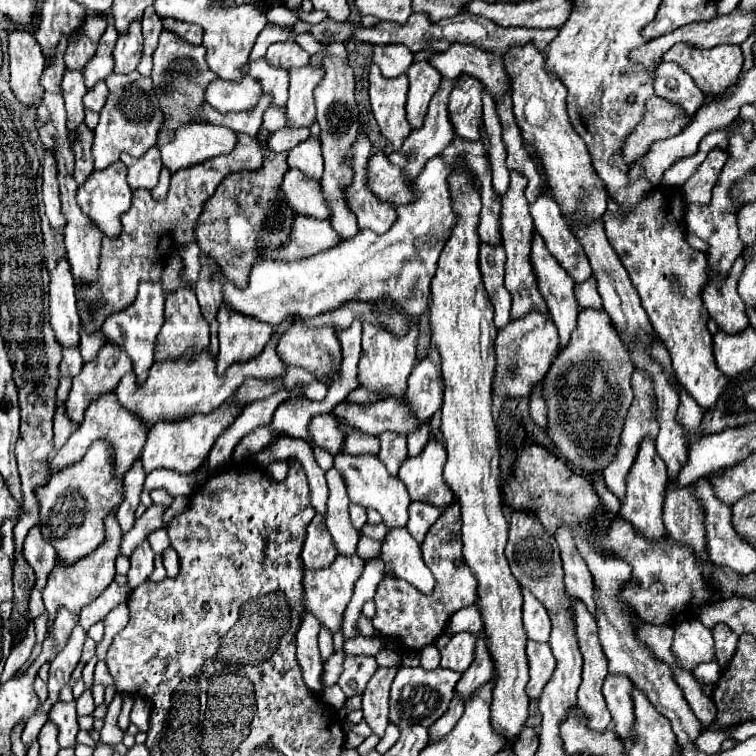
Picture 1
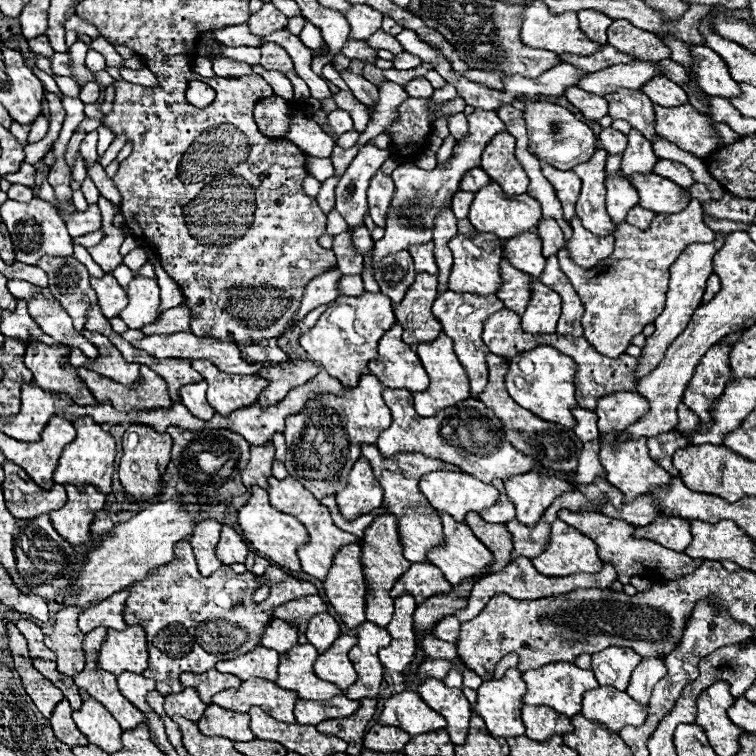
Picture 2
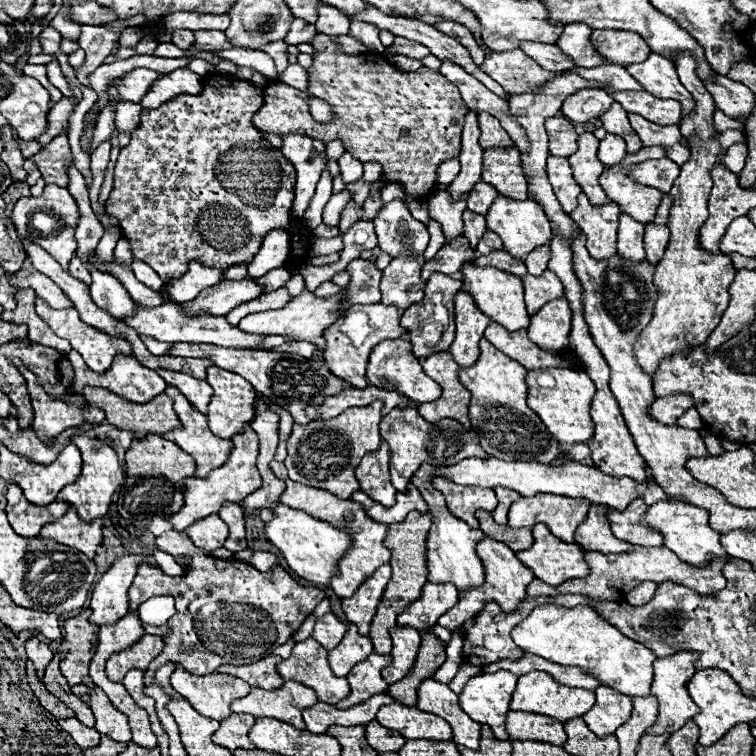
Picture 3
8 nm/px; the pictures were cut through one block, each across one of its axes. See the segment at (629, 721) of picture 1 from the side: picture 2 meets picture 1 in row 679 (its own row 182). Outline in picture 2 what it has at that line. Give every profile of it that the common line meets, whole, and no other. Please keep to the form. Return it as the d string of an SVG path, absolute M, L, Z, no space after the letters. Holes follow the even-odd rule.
M622 176L606 178L606 188L608 188L608 194L606 194L608 214L616 226L624 224L628 210L638 204L638 192L634 192L630 182Z

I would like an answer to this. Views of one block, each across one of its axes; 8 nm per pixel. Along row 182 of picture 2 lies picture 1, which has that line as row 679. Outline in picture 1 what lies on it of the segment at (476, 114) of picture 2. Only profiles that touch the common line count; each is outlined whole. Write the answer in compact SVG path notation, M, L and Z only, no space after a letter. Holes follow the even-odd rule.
M402 666L390 690L390 722L396 724L400 730L414 724L422 724L424 728L428 728L448 710L448 702L454 696L454 686L458 678L460 674L454 674L452 670L442 670L442 668L424 670L422 666L418 668Z

